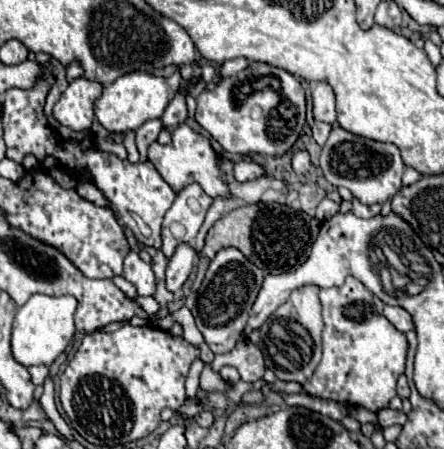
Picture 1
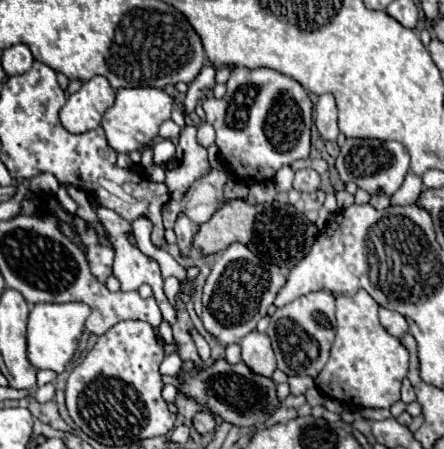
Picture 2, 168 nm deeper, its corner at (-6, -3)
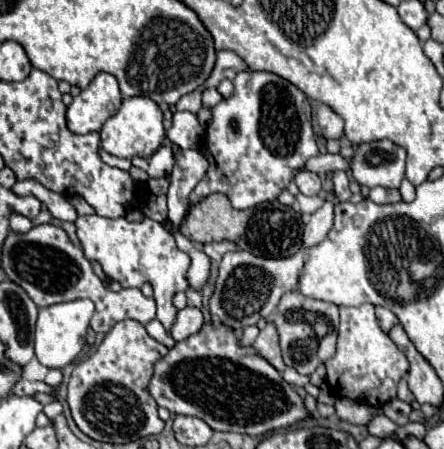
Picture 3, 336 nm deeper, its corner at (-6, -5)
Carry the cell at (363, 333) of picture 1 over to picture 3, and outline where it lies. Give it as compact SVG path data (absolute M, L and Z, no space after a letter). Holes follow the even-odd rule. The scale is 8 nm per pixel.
M374 305L340 307L340 329L336 355L326 361L328 387L334 397L348 397L372 407L382 407L396 397L398 381L408 373L408 359L380 329Z

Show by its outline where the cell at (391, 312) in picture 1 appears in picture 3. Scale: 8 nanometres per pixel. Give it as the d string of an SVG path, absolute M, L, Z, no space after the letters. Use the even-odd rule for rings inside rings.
M376 307L376 319L380 321L380 327L384 333L388 333L388 329L392 329L392 325L398 323L398 317L386 307Z

